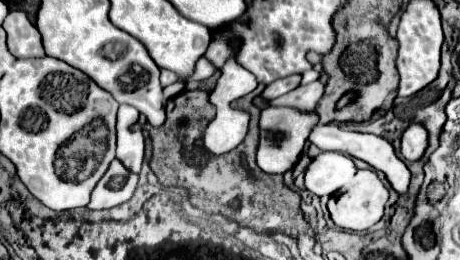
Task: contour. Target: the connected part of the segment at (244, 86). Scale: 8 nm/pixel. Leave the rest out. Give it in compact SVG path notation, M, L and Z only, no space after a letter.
M229 58L221 68L221 76L219 76L217 86L211 92L209 100L215 106L231 104L233 100L239 100L239 98L251 94L255 88L257 88L255 76L251 72L247 72L247 68L241 68L241 64L237 64L237 60Z

